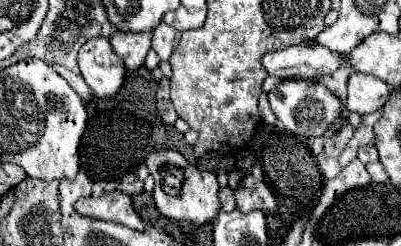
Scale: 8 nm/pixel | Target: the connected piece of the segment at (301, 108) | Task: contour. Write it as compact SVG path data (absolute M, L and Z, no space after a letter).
M288 79L288 81L278 83L278 87L274 87L268 93L268 101L270 101L270 109L274 111L278 121L288 131L292 131L294 135L300 135L300 137L322 137L328 131L328 127L344 111L342 101L322 83L300 83L300 79Z

